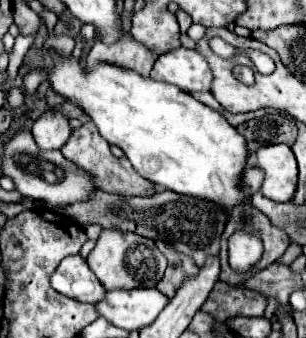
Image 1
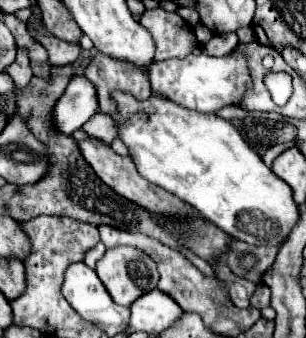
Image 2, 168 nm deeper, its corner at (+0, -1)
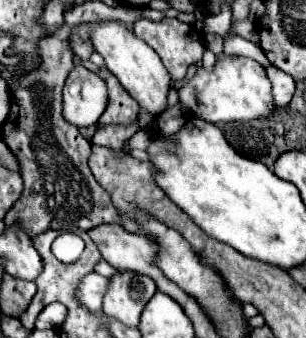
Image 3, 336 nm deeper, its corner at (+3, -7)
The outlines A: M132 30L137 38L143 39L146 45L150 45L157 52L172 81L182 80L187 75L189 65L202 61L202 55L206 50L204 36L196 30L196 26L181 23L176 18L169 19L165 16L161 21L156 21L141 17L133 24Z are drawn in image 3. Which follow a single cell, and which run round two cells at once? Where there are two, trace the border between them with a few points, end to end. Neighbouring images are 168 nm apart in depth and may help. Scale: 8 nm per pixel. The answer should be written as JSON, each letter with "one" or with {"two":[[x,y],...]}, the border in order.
{"A":"one"}

